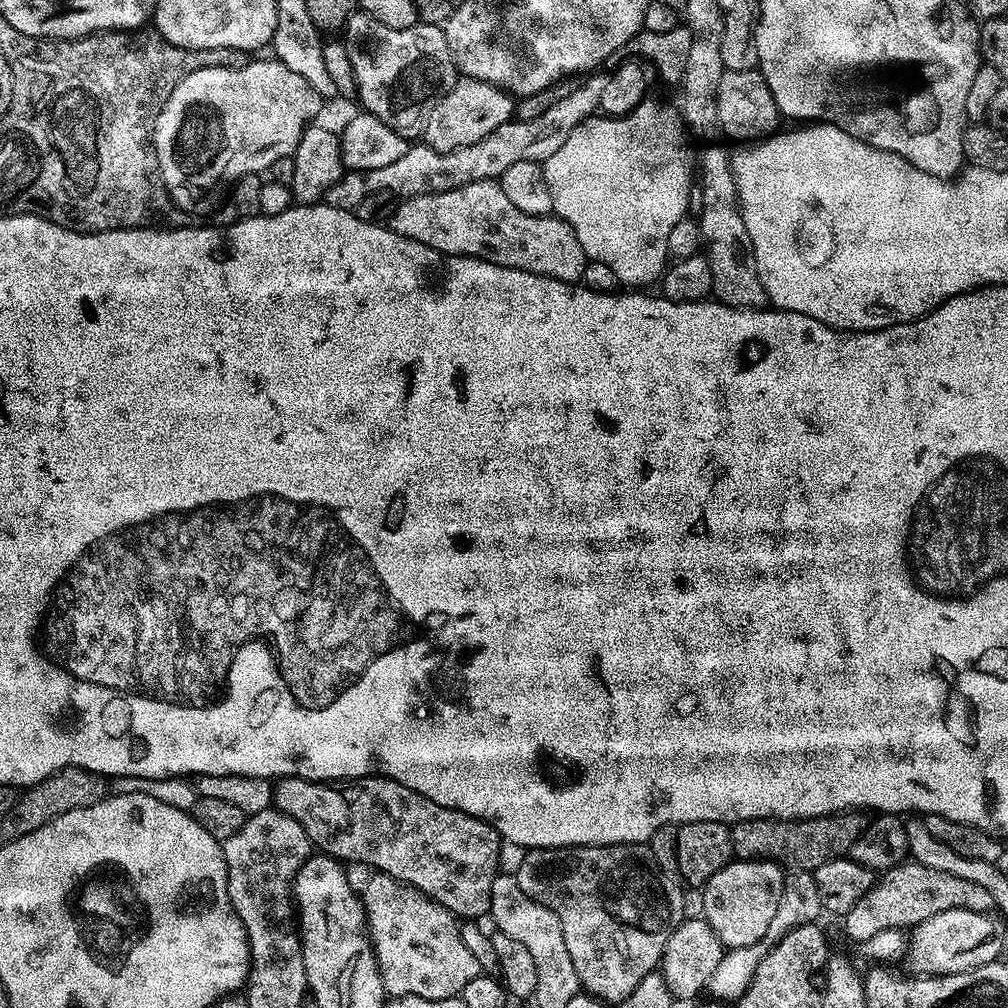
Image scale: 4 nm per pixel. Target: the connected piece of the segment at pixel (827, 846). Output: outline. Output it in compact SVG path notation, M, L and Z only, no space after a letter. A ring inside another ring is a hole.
M845 810L805 820L739 820L737 824L731 825L732 855L738 860L772 860L792 872L815 873L818 866L847 857L851 853L854 842L858 842L866 827L864 816L865 813L860 810Z

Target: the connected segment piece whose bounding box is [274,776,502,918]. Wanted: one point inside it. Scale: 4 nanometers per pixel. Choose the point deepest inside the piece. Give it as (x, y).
(453, 858)

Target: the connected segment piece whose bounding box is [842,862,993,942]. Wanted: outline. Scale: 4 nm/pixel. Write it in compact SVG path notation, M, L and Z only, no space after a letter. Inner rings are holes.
M905 862L887 869L882 879L860 899L858 906L844 915L842 924L850 939L863 942L887 928L911 929L923 920L934 918L934 914L942 914L942 910L961 908L988 912L992 907L990 894L983 886L977 886L967 878L954 878L954 874L942 874L942 870L930 870L915 862Z

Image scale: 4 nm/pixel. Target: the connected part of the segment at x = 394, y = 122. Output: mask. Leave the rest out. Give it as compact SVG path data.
M357 10L344 24L342 39L346 54L350 54L350 66L356 79L356 96L364 103L363 111L386 122L386 126L409 142L423 137L428 109L433 108L458 79L458 69L450 54L443 27L421 22L410 26L410 30L390 30L390 26L382 26L382 22L370 18L370 14Z

